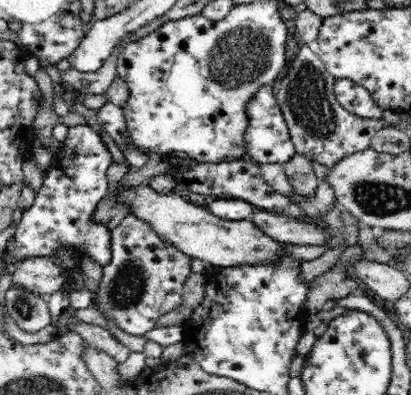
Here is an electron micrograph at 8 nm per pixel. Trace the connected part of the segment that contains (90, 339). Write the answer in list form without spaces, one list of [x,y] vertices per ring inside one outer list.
[[[78,322],[72,331],[82,336],[88,344],[100,348],[112,355],[118,363],[124,363],[130,355],[130,350],[120,343],[112,334],[111,329],[102,328],[98,325]]]

